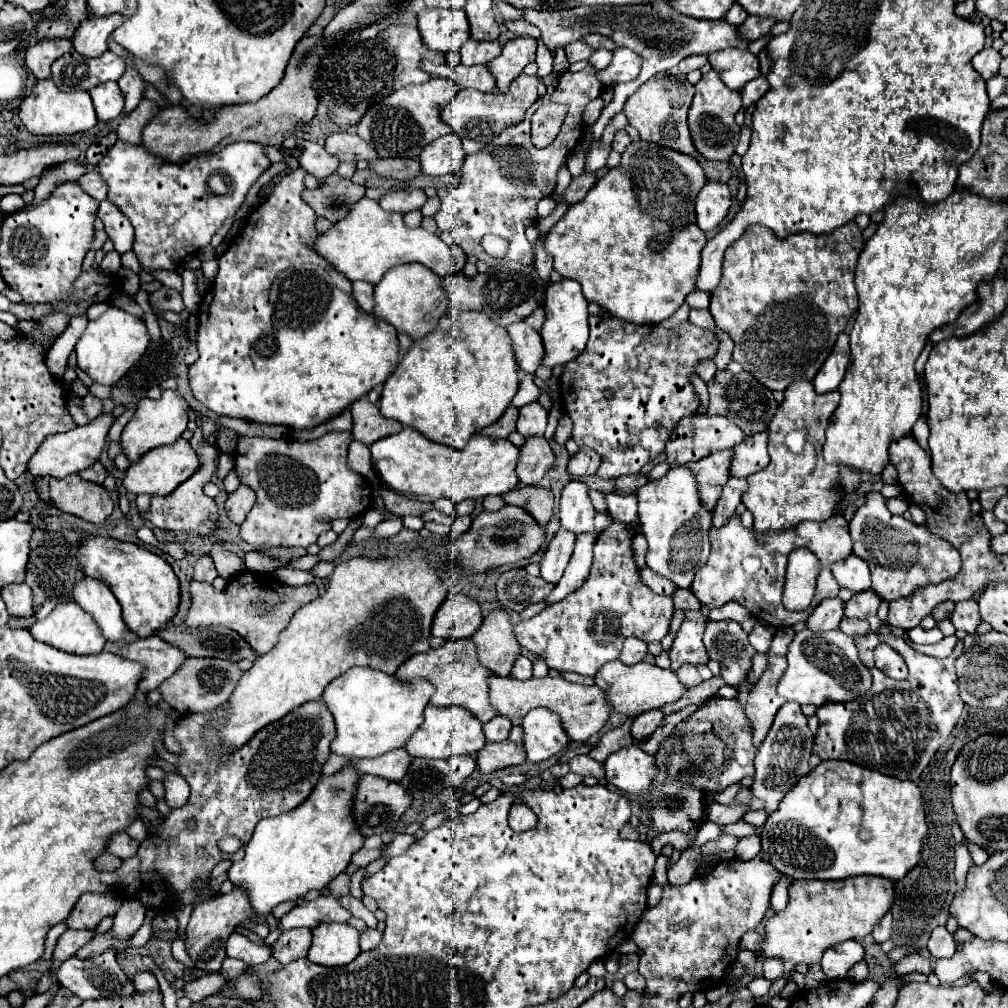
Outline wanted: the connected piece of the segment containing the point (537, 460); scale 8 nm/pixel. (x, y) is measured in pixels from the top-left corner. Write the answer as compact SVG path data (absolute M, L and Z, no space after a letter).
M531 436L521 446L521 456L517 462L517 478L521 484L539 484L555 462L551 446L543 436Z

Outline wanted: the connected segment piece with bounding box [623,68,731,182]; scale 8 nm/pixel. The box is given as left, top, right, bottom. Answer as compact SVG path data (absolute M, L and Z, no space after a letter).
M677 68L659 72L657 76L649 78L623 107L628 124L633 126L641 140L645 142L653 142L653 144L661 144L665 148L673 148L677 152L685 152L687 156L693 156L703 168L705 168L705 176L707 180L721 180L727 182L731 178L731 170L727 162L709 162L709 160L701 160L701 156L697 156L697 148L693 148L693 140L689 136L689 128L687 128L687 110L691 106L695 94L695 86L687 82L685 74L681 74Z

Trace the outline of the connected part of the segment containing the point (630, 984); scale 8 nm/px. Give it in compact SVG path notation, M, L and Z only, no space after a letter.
M639 972L627 974L627 976L623 978L623 982L625 982L625 986L627 986L629 990L639 990L639 992L645 990L645 978L643 978Z

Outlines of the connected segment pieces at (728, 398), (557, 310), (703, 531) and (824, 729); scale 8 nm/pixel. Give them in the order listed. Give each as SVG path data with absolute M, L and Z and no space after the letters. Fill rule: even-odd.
M729 370L725 372L717 372L715 380L709 382L709 416L729 416L731 422L735 422L745 436L753 436L757 432L767 430L775 410L777 410L777 402L773 398L773 394L769 392L769 388L765 388L761 382L757 382L751 374L741 372L741 374L731 374Z
M561 280L547 286L543 308L545 308L545 324L541 328L541 338L545 346L545 356L541 360L541 366L547 366L547 368L563 366L569 360L575 360L583 352L589 340L587 300L581 292L581 286L575 280Z
M687 466L671 468L663 478L651 480L637 490L639 520L647 540L647 568L671 580L679 588L689 588L695 572L707 562L709 556L709 526L711 512L699 504L697 484Z
M885 624L879 634L869 630L867 636L857 636L855 646L861 662L865 662L869 674L873 676L873 688L861 696L861 700L823 704L817 708L819 730L813 752L821 760L849 760L861 768L869 768L885 776L919 782L921 772L951 734L963 712L963 700L957 692L957 676L953 666L959 654L955 652L947 658L921 654L903 638L889 634ZM879 644L889 644L899 656L903 656L909 670L905 680L897 682L875 668L873 650Z

